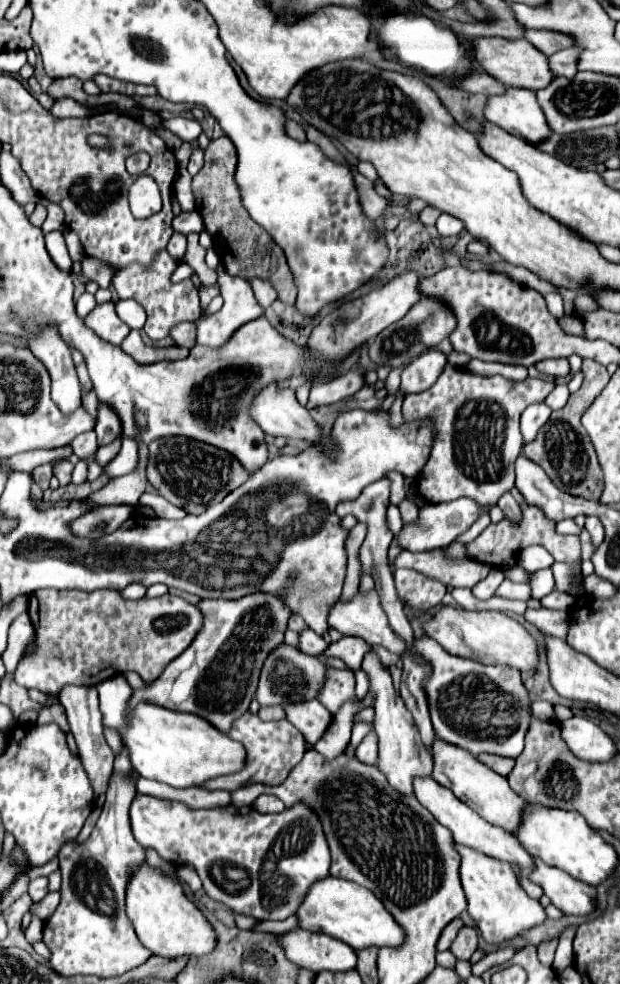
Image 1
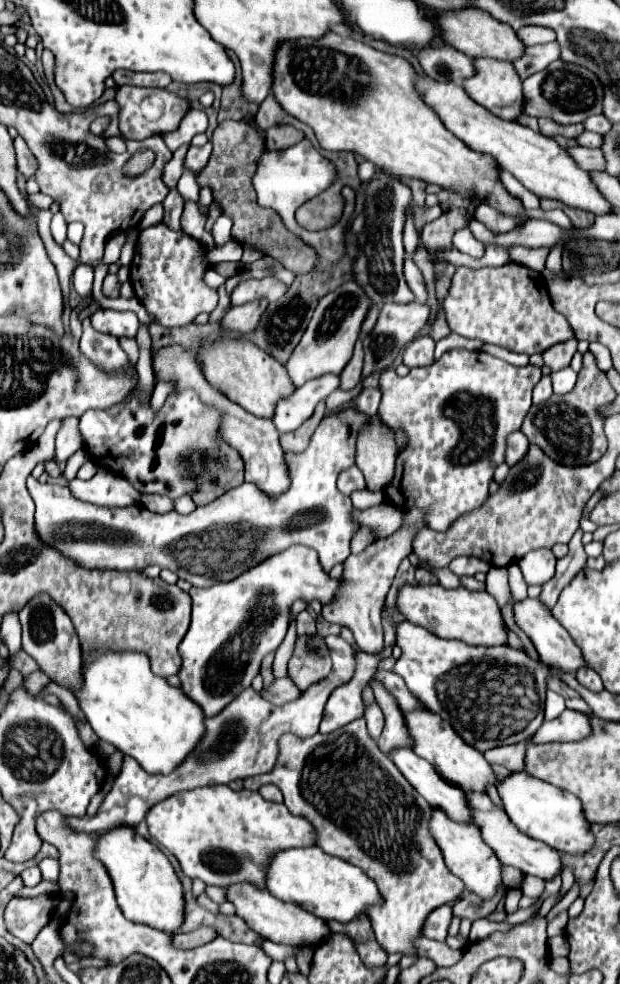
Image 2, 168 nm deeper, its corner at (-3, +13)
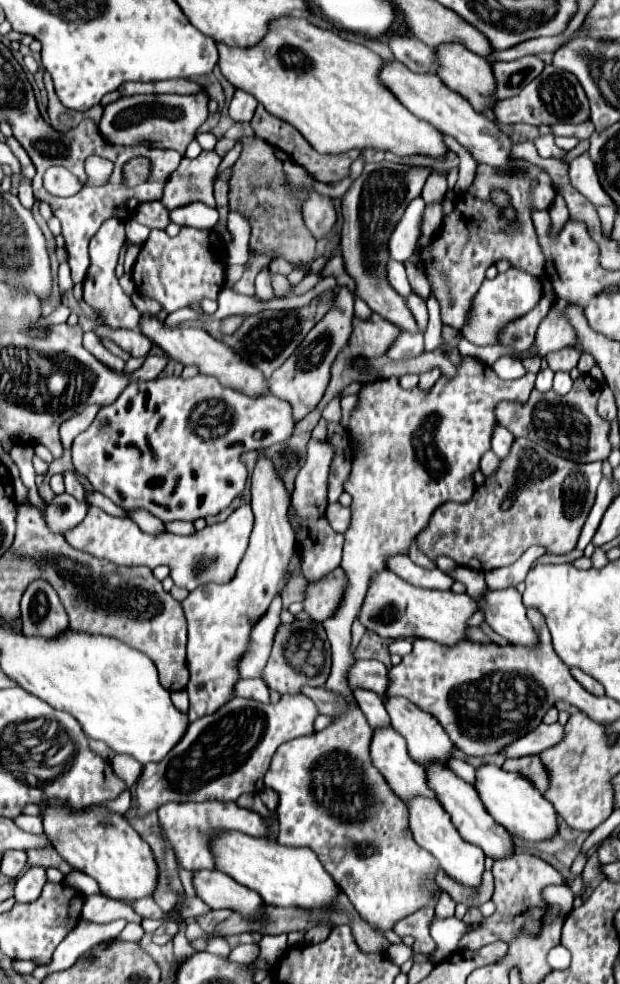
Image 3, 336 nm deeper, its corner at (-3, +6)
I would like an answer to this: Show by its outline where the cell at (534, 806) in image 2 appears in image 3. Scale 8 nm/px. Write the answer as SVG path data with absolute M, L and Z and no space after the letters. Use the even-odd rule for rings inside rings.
M493 763L481 765L475 769L475 783L473 787L481 795L481 803L485 803L485 811L493 815L497 823L507 827L511 835L517 835L525 841L543 841L557 835L557 813L553 805L517 773L507 773Z

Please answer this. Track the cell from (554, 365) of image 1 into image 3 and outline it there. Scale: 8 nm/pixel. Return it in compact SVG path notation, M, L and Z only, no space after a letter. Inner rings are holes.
M561 349L561 351L553 351L549 353L545 359L547 359L547 365L553 369L553 371L571 371L573 367L577 367L577 361L579 361L581 353L577 349Z

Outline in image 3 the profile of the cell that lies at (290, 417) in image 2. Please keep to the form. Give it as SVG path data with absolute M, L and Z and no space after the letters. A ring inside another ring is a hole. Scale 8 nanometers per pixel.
M195 375L191 379L183 379L183 377L157 377L151 381L141 381L141 383L129 383L129 387L125 387L125 391L117 397L115 403L103 407L97 417L93 419L93 423L75 437L71 451L73 451L73 467L75 471L83 473L91 485L95 487L95 491L99 491L101 495L109 497L115 505L123 507L125 511L133 511L133 509L145 509L149 513L153 513L155 517L159 517L163 523L169 521L195 521L195 519L205 519L211 515L219 515L223 509L229 507L229 503L239 497L245 489L247 483L247 467L241 461L241 455L245 451L257 451L257 449L265 449L271 447L275 443L283 443L291 437L293 433L293 417L291 417L291 407L289 403L281 403L281 399L277 399L271 393L263 393L261 397L249 397L249 395L241 395L239 391L233 391L229 387L221 387L221 383L217 383L217 379L209 377L209 375Z

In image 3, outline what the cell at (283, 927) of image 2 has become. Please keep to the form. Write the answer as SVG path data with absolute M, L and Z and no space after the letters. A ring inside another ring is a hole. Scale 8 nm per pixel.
M195 871L193 889L195 895L211 909L235 909L253 919L263 915L263 899L251 889L237 885L233 879L229 879L229 875L221 871Z

